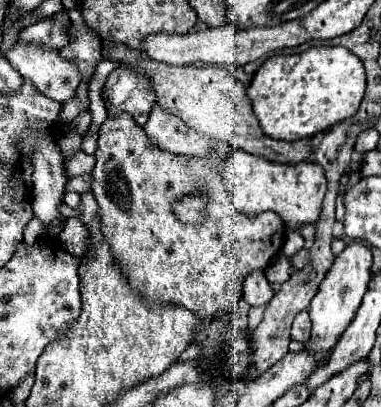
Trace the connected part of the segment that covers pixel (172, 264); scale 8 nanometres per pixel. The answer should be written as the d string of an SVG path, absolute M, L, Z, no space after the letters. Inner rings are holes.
M119 114L119 118L107 118L101 128L99 128L99 142L97 142L97 152L95 152L97 164L93 168L93 186L91 192L95 196L95 200L99 202L101 208L101 232L105 236L105 240L111 246L111 252L115 256L115 260L123 266L123 270L129 274L129 280L133 286L137 286L143 296L147 298L147 302L151 306L157 304L179 304L187 310L191 310L193 314L197 314L199 318L213 318L213 316L225 316L225 314L235 314L237 310L237 302L243 294L243 280L251 270L265 270L269 266L269 262L279 254L283 240L285 240L285 226L283 220L279 218L279 214L271 214L271 210L263 212L263 214L239 214L233 204L231 204L231 194L227 194L223 182L221 182L221 174L219 168L211 166L209 158L199 158L199 156L181 156L181 154L167 154L163 150L155 150L155 146L151 146L151 142L147 142L147 134L141 126L137 126L137 122L131 118L131 114ZM183 196L205 196L207 198L207 218L201 224L187 224L187 222L179 222L179 218L175 218L175 212L171 210L171 206L175 202L179 202Z

